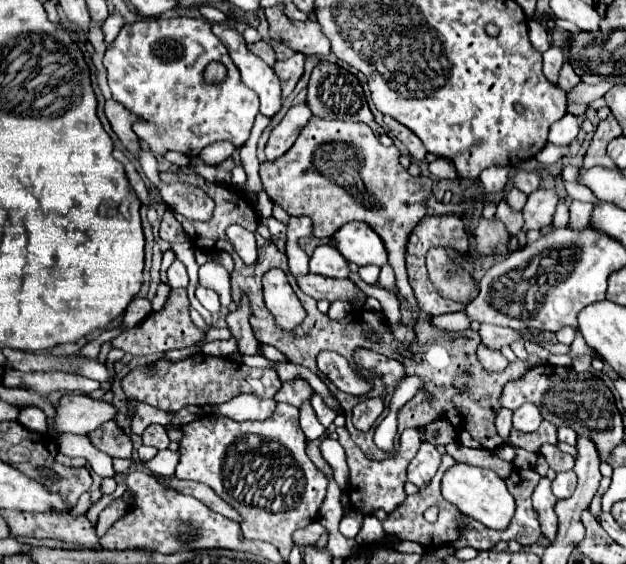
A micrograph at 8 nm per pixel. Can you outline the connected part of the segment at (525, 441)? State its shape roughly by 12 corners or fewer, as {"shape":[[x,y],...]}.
{"shape":[[549,422],[531,434],[511,430],[509,444],[539,452],[543,444],[557,444],[557,428]]}

